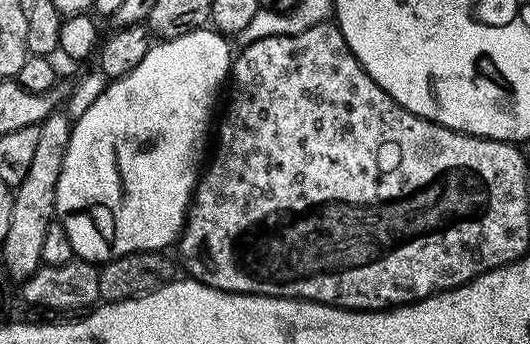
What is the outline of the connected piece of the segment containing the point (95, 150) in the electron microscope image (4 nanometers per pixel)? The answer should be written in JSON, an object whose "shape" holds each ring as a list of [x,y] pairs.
{"shape":[[[213,28],[193,30],[184,36],[167,38],[151,45],[144,60],[123,78],[113,79],[106,91],[73,123],[70,131],[68,152],[64,156],[64,168],[60,172],[60,180],[56,184],[56,221],[68,232],[72,240],[72,248],[79,259],[95,264],[105,264],[111,258],[119,258],[125,254],[139,252],[162,252],[179,241],[182,227],[186,225],[186,213],[190,211],[190,200],[194,197],[194,187],[198,184],[200,171],[204,166],[206,150],[206,129],[210,126],[210,109],[214,106],[214,97],[218,94],[218,85],[227,81],[232,65],[232,49],[225,37]]]}

